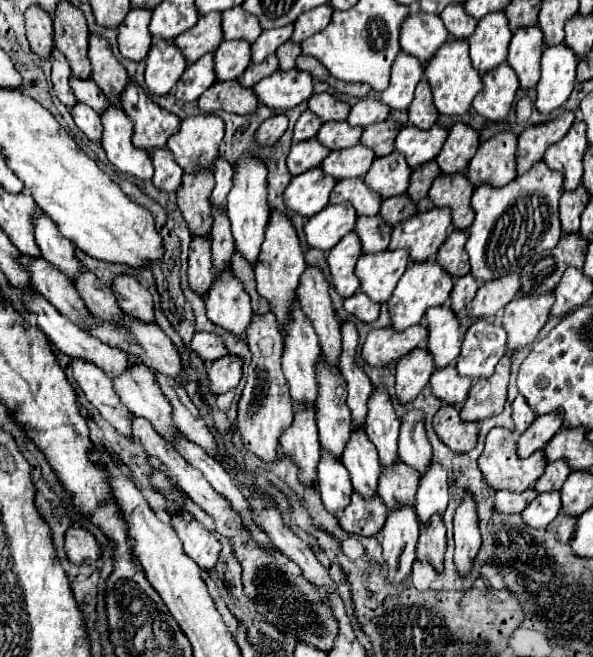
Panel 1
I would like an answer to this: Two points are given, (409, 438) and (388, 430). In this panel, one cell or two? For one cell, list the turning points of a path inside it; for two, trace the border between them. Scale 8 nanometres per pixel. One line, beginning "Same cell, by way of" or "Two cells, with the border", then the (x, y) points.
Two cells, with the border (399, 461), (398, 440), (401, 421)

